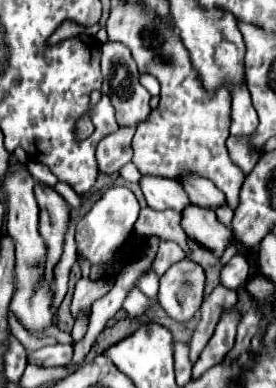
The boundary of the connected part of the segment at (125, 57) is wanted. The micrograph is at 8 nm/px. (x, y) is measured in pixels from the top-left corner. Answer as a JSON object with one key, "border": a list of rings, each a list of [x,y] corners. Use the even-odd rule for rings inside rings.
{"border":[[[107,40],[101,46],[101,72],[103,72],[103,94],[111,98],[111,104],[115,108],[117,124],[119,126],[137,126],[141,120],[145,120],[151,112],[149,108],[149,92],[139,84],[139,70],[135,66],[135,60],[131,56],[131,50],[123,46],[123,42],[111,42]]]}

